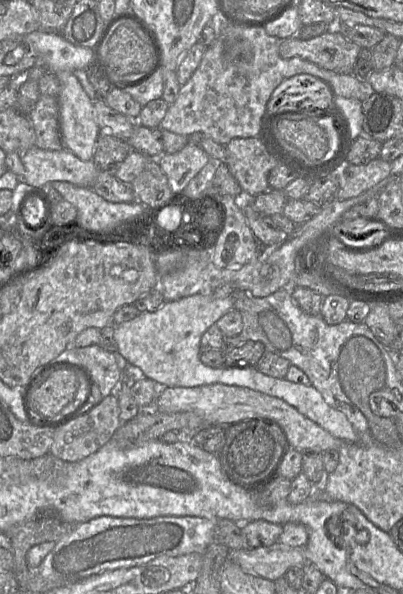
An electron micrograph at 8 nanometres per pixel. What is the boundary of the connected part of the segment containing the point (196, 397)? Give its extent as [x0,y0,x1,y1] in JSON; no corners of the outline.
[154,383,344,453]

